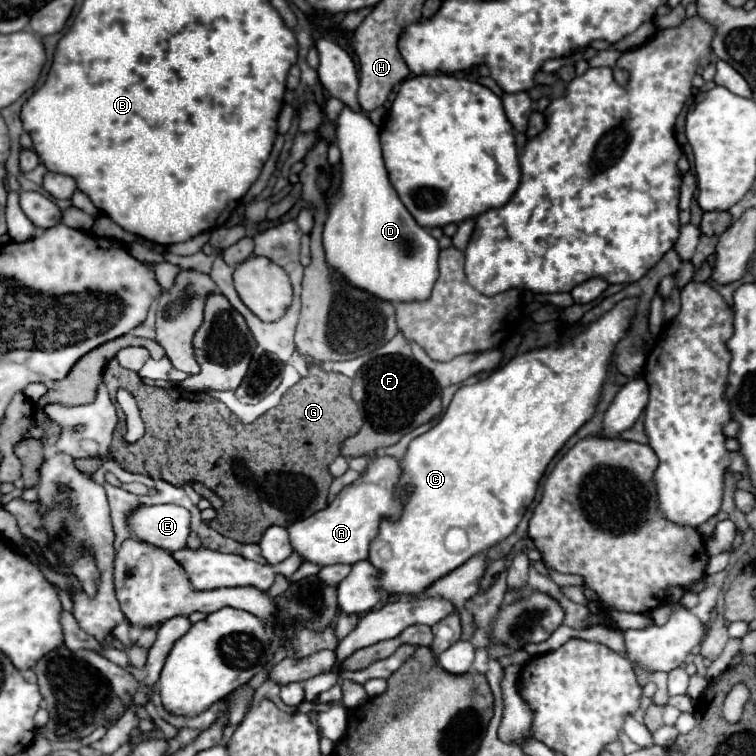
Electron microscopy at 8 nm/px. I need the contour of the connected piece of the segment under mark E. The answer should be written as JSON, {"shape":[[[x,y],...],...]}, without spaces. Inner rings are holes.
{"shape":[[[180,505],[142,507],[130,517],[130,525],[142,541],[166,551],[178,551],[186,547],[190,535],[190,511]]]}

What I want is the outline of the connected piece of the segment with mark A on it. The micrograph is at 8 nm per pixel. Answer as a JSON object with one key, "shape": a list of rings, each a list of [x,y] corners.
{"shape":[[[390,455],[372,457],[364,473],[352,485],[344,487],[326,509],[302,521],[296,521],[294,525],[288,527],[294,551],[298,551],[306,561],[318,565],[332,565],[332,563],[354,565],[358,561],[368,559],[370,543],[378,535],[380,521],[384,519],[398,521],[414,489],[410,483],[400,485],[402,473],[404,473],[402,465],[396,457]]]}

